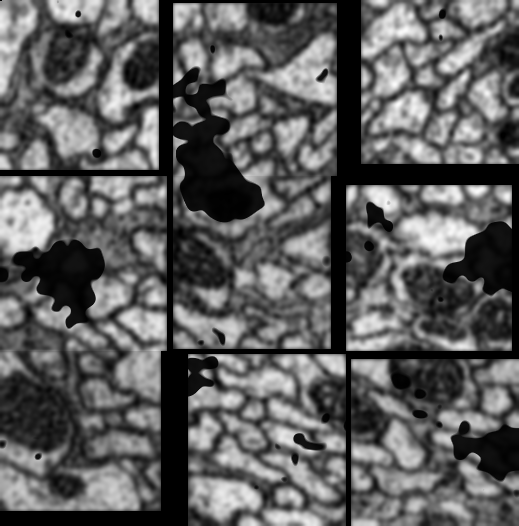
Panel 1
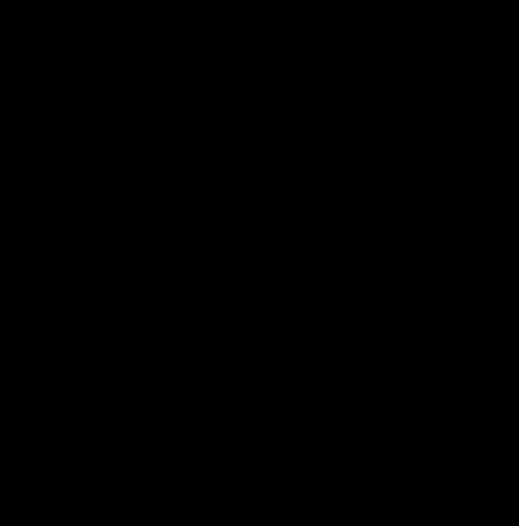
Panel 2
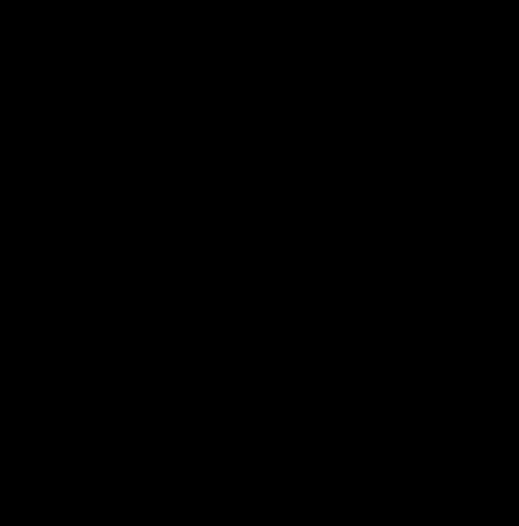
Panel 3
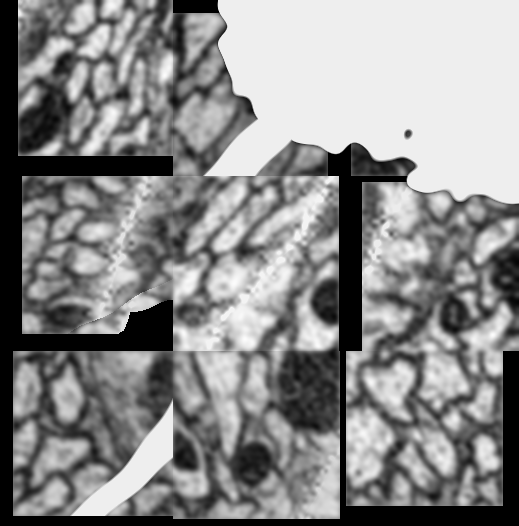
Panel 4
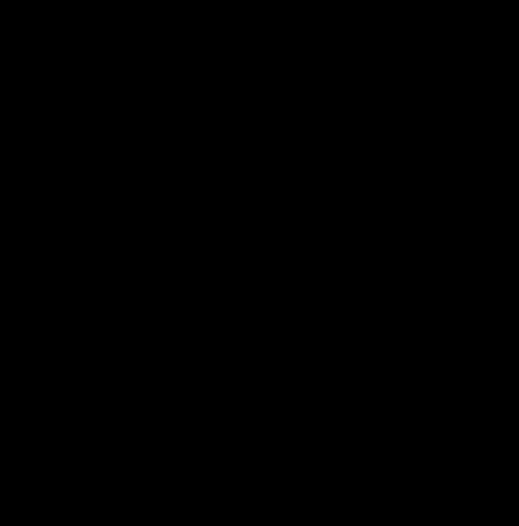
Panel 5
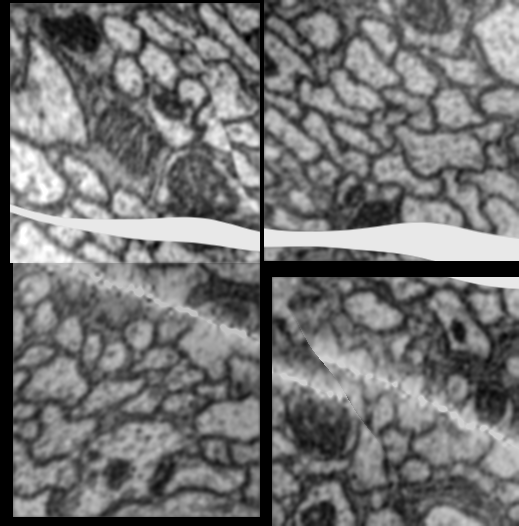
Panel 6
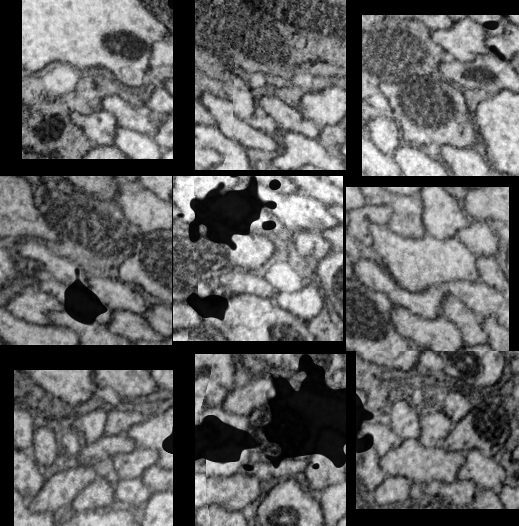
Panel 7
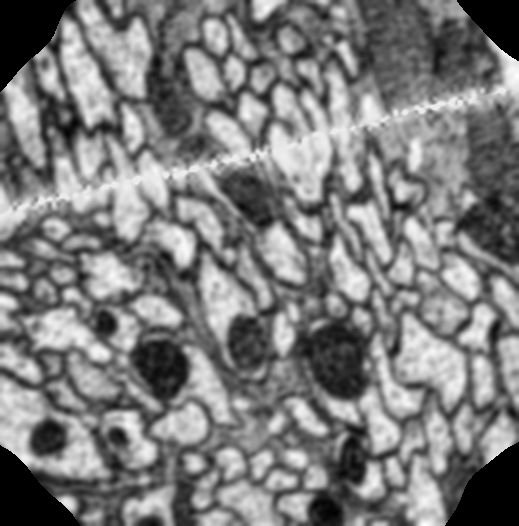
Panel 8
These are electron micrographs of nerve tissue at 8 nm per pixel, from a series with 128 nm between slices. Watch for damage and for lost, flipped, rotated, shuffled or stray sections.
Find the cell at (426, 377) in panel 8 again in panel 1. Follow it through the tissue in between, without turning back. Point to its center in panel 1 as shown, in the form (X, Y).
(155, 365)

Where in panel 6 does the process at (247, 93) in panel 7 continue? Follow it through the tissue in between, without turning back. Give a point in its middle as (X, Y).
(247, 19)

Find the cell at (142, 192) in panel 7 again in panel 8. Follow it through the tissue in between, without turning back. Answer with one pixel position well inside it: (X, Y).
(222, 126)

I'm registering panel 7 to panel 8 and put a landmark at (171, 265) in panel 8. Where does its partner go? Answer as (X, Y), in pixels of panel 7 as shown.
(222, 358)

